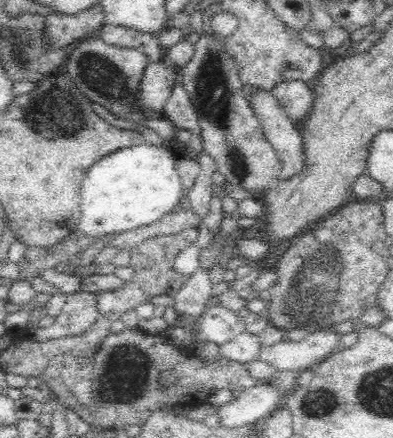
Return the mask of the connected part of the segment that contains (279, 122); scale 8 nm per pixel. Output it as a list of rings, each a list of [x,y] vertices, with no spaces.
[[[249,88],[247,91],[250,104],[260,118],[262,131],[281,161],[275,183],[302,173],[306,167],[306,148],[297,124],[280,108],[269,92],[260,90],[255,93],[249,91]]]

